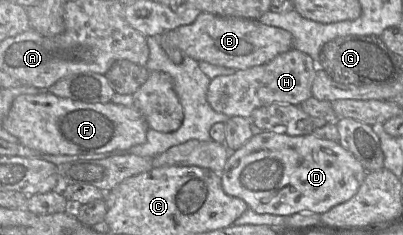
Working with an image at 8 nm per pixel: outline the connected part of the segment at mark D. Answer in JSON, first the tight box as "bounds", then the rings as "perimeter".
{"bounds":[220,131,367,216],"perimeter":[[[262,131],[231,152],[220,173],[222,188],[246,202],[259,214],[279,216],[295,213],[323,214],[351,199],[367,171],[339,142],[321,139],[314,133],[289,136],[282,131]]]}

